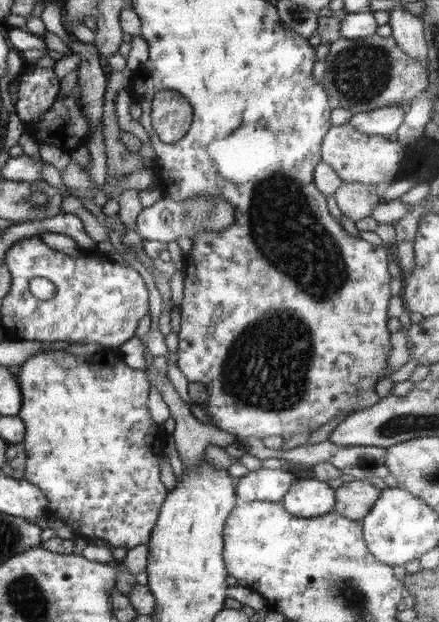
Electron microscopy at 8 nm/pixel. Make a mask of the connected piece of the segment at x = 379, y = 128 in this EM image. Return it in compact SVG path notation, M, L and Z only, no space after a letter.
M391 105L387 108L375 108L371 112L357 112L352 114L349 123L351 128L361 134L390 138L401 127L407 108L408 106L401 108L401 105Z

